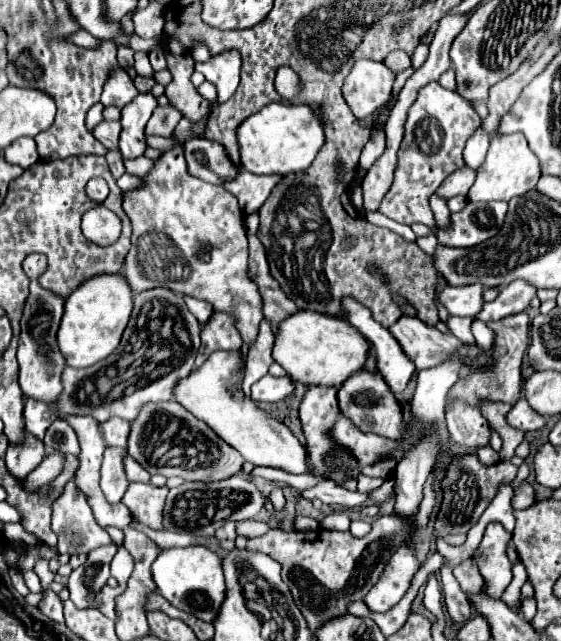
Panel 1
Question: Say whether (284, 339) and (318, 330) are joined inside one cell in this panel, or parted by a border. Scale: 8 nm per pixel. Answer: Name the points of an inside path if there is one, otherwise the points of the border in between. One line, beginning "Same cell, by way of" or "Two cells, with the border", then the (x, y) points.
Same cell, by way of (301, 336)

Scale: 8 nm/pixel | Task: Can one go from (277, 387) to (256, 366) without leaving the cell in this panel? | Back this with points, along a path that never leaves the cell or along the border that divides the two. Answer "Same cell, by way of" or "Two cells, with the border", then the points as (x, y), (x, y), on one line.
Two cells, with the border (251, 399), (251, 387), (256, 382), (258, 382), (260, 378), (263, 378), (268, 373)

